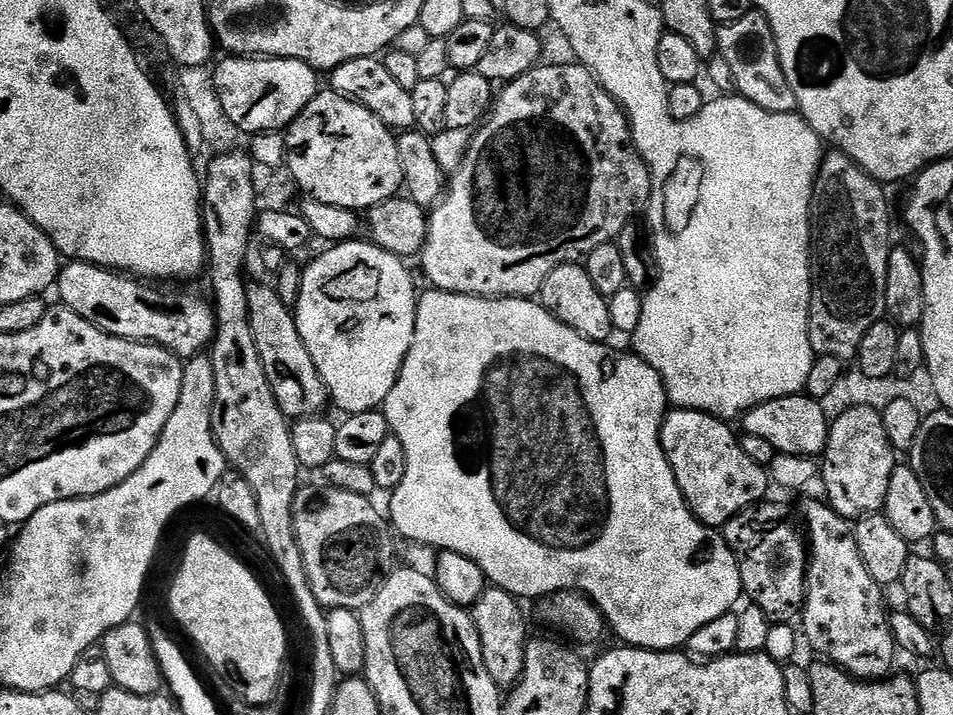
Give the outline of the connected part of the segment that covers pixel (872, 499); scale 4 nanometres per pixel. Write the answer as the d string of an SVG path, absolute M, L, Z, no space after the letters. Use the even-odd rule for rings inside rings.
M854 406L831 421L828 446L822 453L822 484L826 502L839 516L855 522L862 516L874 516L884 511L890 474L898 466L898 453L886 438L886 426L880 417L881 409Z

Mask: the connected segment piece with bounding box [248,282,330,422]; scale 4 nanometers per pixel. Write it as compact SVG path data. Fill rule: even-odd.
M249 283L248 309L254 346L258 346L258 358L266 370L270 390L289 421L295 422L303 420L305 416L321 415L325 411L323 408L329 407L330 404L328 387L310 358L310 350L306 350L306 342L302 342L302 334L298 334L293 309L282 302L271 283L264 283Z

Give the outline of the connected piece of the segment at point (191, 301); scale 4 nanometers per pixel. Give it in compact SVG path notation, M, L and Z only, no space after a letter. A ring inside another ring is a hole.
M73 260L61 267L54 288L60 291L59 303L63 307L74 310L98 330L118 338L157 344L181 358L201 355L216 335L213 305L176 282L141 282L131 274Z

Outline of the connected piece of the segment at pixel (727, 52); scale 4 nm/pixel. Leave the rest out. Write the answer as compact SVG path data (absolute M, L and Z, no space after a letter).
M754 10L743 18L738 18L738 22L719 25L716 46L719 56L726 58L734 73L736 92L739 95L754 102L754 106L762 106L762 110L767 112L786 114L797 111L794 90L790 90L790 82L786 82L786 74L778 58L774 30L770 30L770 22L762 13Z

